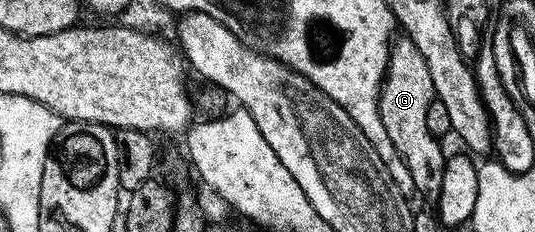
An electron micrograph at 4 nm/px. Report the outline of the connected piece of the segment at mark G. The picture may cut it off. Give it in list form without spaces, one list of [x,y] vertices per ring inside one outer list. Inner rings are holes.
[[[406,37],[398,39],[391,44],[384,82],[380,85],[382,125],[386,127],[386,137],[390,137],[390,145],[394,145],[398,157],[402,157],[402,165],[406,165],[411,186],[416,186],[430,201],[436,201],[442,189],[446,152],[440,148],[441,140],[432,135],[426,125],[426,112],[436,98],[434,81],[430,81],[430,69],[426,69],[426,61],[422,61],[422,53],[418,53],[414,41]]]

